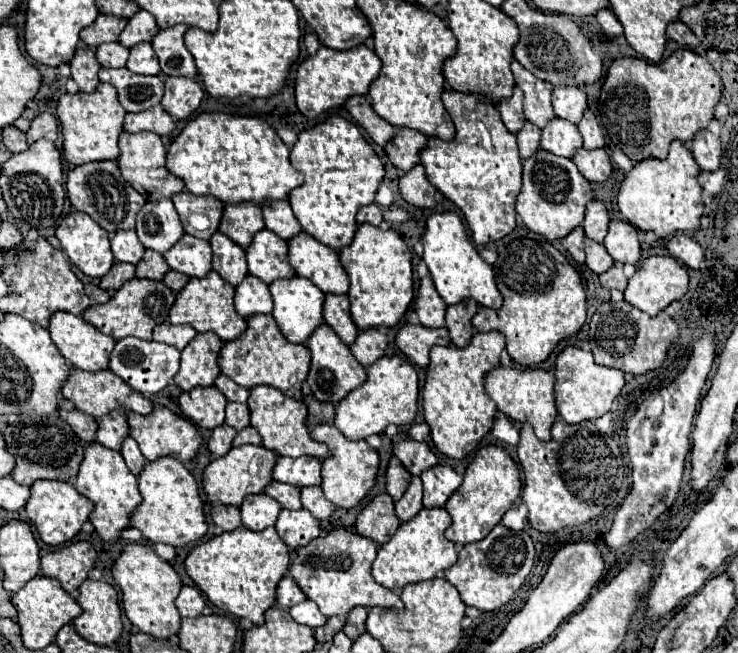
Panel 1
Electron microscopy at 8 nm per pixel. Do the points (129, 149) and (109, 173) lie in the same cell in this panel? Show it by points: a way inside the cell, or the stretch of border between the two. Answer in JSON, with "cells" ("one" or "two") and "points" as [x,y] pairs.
{"cells":"two","points":[[117,160],[124,179],[140,195],[143,195],[147,202]]}

